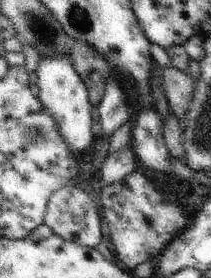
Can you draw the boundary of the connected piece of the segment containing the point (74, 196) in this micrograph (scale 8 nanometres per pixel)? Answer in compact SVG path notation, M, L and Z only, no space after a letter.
M68 183L53 191L46 206L43 222L62 239L83 246L96 248L98 243L106 238L105 224L97 198L83 191L79 184L72 186Z

